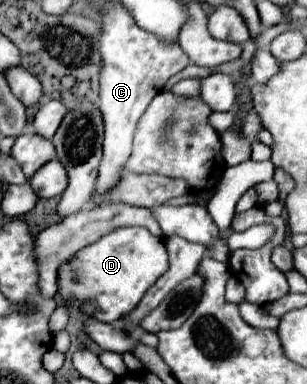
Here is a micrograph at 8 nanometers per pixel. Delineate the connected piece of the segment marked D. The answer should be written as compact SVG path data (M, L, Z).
M120 227L98 239L94 245L80 249L68 263L64 263L58 271L58 285L68 305L72 305L70 297L76 297L82 313L86 311L104 323L116 323L140 303L144 293L166 269L168 253L162 237L152 235L144 227Z

